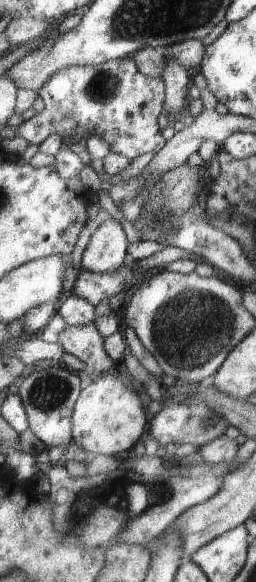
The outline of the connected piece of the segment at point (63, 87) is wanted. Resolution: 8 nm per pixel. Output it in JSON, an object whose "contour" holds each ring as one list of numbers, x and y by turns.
{"contour":[[132,56,60,70,38,94,45,102,44,109,16,130,16,136,29,144,40,146,52,134,62,134,67,143,75,142,70,140,72,136,89,134,100,136,110,144,111,152,131,160,148,152,158,154,167,144,158,122,165,110,166,82,163,77,142,73]]}

